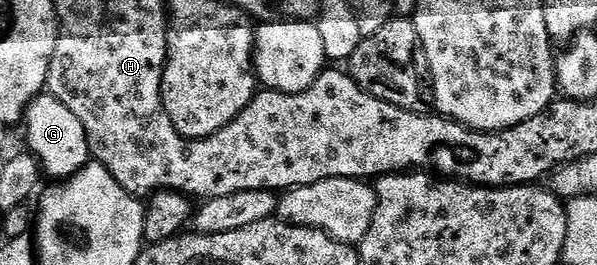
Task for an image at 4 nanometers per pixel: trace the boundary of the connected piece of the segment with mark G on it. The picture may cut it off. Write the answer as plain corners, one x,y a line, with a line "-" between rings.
48,91
43,92
26,108
25,129
25,148
34,155
47,178
65,179
90,164
92,158
84,123
80,123
80,119
76,119
76,115
72,115
72,111
68,111
68,107
64,107
64,103
60,103
60,99

